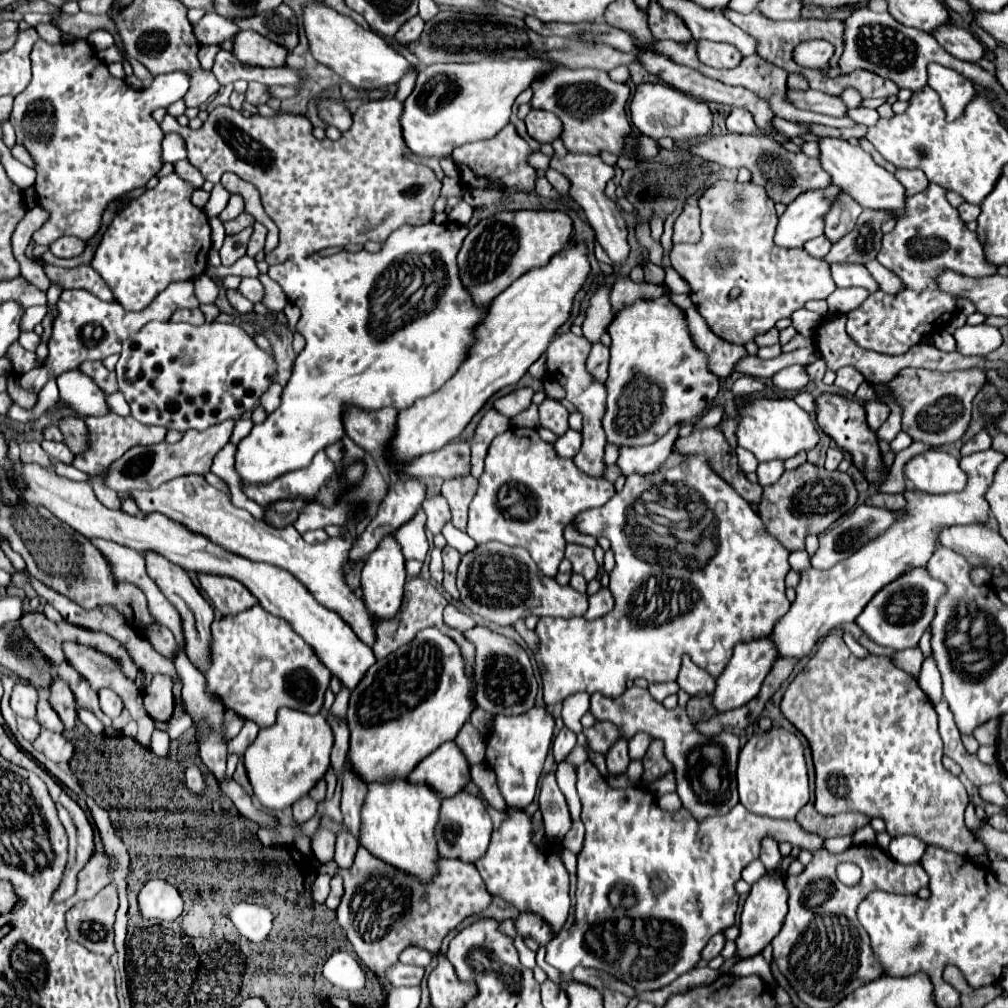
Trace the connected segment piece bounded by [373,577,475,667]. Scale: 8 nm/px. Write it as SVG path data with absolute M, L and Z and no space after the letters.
M415 577L415 579L407 581L407 585L405 585L405 599L403 599L403 605L401 605L399 615L397 615L395 619L387 619L387 621L375 617L375 623L377 623L377 643L373 645L375 657L377 657L377 659L383 659L383 657L391 655L393 651L397 651L401 645L413 641L413 637L415 637L421 629L425 629L425 627L435 627L435 629L439 629L441 633L449 635L449 637L461 647L461 655L465 657L467 667L473 667L475 647L473 647L469 641L463 639L463 633L461 633L461 631L455 631L455 629L451 629L451 627L447 627L447 625L443 623L441 613L443 613L443 607L445 607L445 605L447 605L447 599L445 599L429 581L425 581L425 579L421 579L421 577Z

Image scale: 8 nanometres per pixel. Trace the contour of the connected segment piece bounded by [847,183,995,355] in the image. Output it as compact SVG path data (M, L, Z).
M929 183L925 191L905 199L905 211L897 219L897 227L883 237L877 261L901 279L903 291L897 295L883 291L871 293L857 309L847 311L847 333L857 345L889 355L901 355L923 337L943 331L953 317L959 297L939 287L937 277L943 271L955 271L975 279L995 273L995 267L983 257L977 233L967 229L957 209L945 199L945 189L937 183Z

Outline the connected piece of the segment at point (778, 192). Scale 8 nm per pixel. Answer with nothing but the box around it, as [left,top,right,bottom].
[689,135,829,203]

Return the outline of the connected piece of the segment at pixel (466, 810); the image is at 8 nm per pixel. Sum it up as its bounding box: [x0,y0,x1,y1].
[437,793,493,863]

